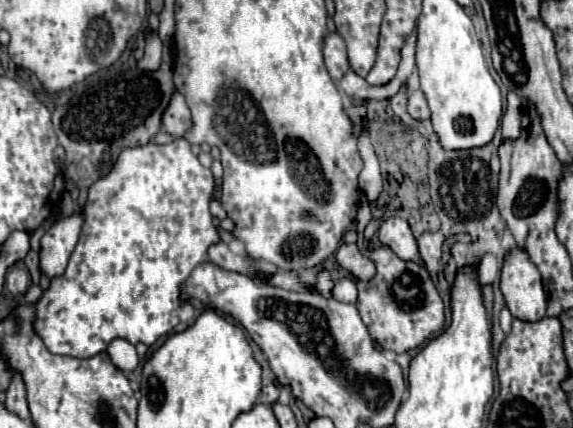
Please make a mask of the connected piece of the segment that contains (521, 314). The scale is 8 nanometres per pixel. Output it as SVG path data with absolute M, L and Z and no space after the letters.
M514 249L506 255L500 289L506 307L516 319L534 323L546 315L546 293L542 289L540 273L522 249Z

